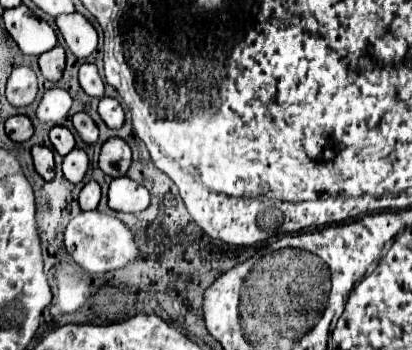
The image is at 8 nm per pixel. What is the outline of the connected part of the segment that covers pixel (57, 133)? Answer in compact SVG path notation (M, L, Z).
M53 126L53 128L51 128L51 132L49 132L49 138L51 138L53 148L55 148L61 156L69 154L69 152L75 148L73 134L71 134L65 126Z

